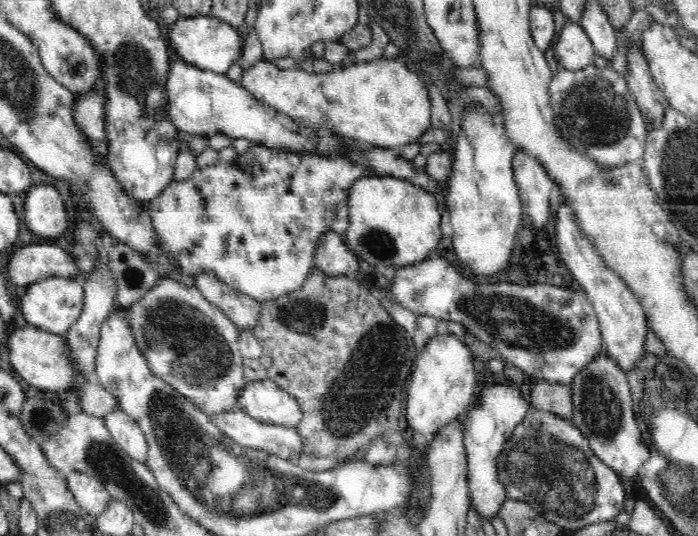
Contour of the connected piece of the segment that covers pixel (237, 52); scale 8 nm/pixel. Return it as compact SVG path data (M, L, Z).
M210 14L196 17L180 16L172 23L172 28L168 32L168 42L176 56L180 56L188 65L218 74L225 74L232 64L241 60L244 45L236 28L219 22Z

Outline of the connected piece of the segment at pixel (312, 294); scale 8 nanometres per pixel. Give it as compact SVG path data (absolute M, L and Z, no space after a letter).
M314 266L298 290L261 303L259 319L252 331L263 348L263 355L272 358L272 365L267 369L267 378L286 391L287 395L294 397L302 412L302 420L299 421L296 428L298 428L299 436L302 437L304 454L312 457L325 456L330 459L345 459L347 456L356 454L378 436L384 436L391 429L397 428L402 414L405 414L405 401L408 395L406 388L417 358L416 348L408 332L388 314L377 295L368 287L362 286L357 279L330 276Z

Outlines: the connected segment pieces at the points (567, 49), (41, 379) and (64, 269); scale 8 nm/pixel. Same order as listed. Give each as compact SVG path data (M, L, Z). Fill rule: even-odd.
M578 22L566 23L562 27L554 53L560 68L570 71L590 67L597 55L590 37Z
M31 325L18 327L18 330L14 330L8 338L8 362L12 370L20 378L24 378L26 384L40 390L51 390L52 393L56 390L64 392L79 376L69 358L69 348L64 335L52 334Z
M35 243L22 246L12 254L7 272L9 282L27 288L29 284L50 277L74 277L78 270L70 253L60 246Z

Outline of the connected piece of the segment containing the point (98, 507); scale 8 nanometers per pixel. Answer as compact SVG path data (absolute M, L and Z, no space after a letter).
M75 471L67 472L64 478L76 502L88 514L97 517L106 510L112 498L100 480Z

